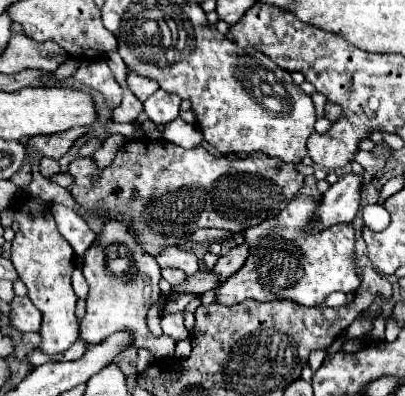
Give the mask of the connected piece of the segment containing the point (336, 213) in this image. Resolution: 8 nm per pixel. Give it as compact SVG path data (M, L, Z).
M346 174L322 196L318 210L308 226L310 232L322 232L340 222L352 222L360 206L360 184L362 176Z

